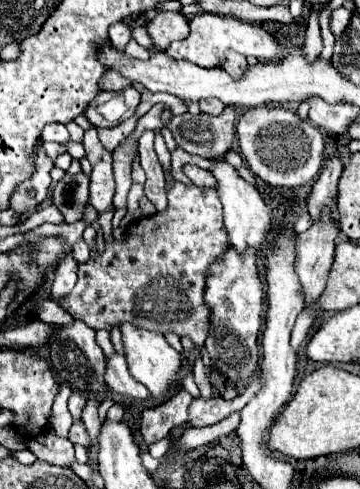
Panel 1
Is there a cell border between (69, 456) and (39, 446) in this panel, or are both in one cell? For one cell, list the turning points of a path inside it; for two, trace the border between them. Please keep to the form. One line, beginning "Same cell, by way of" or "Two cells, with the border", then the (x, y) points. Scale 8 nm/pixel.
Same cell, by way of (53, 454)

